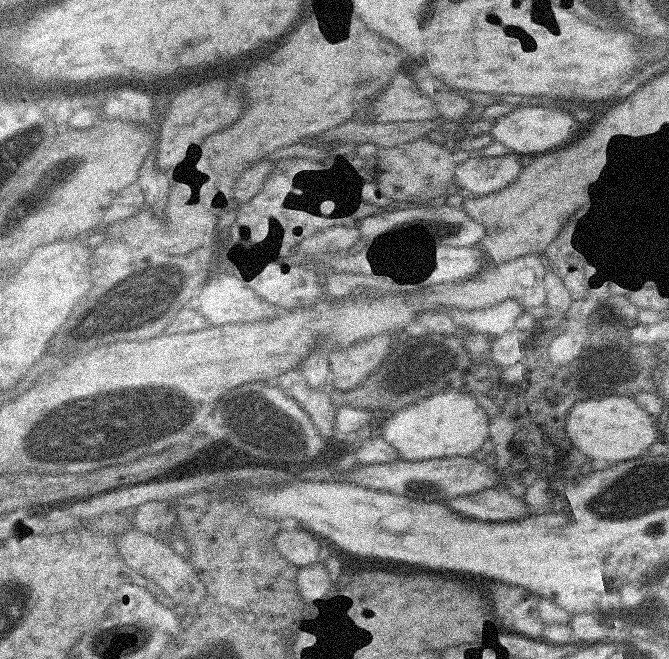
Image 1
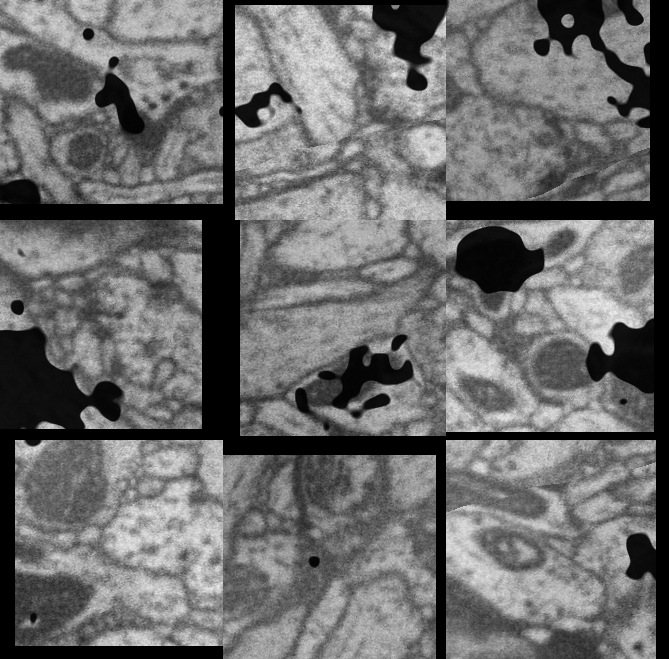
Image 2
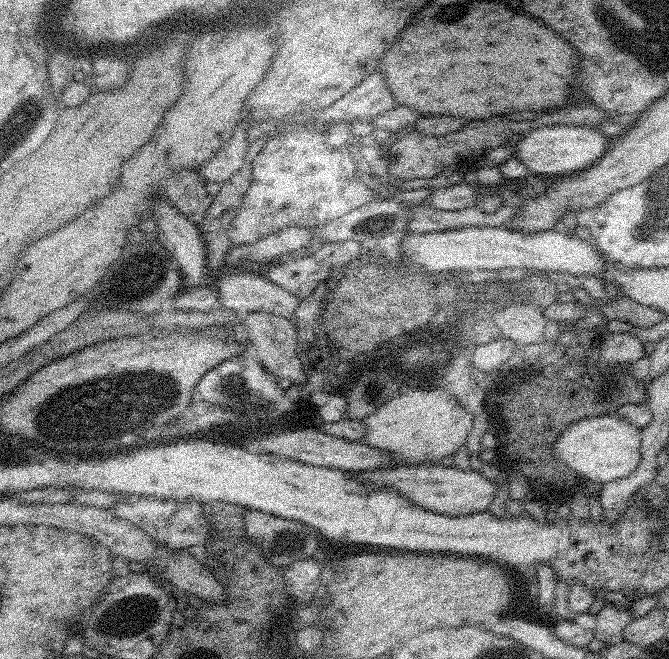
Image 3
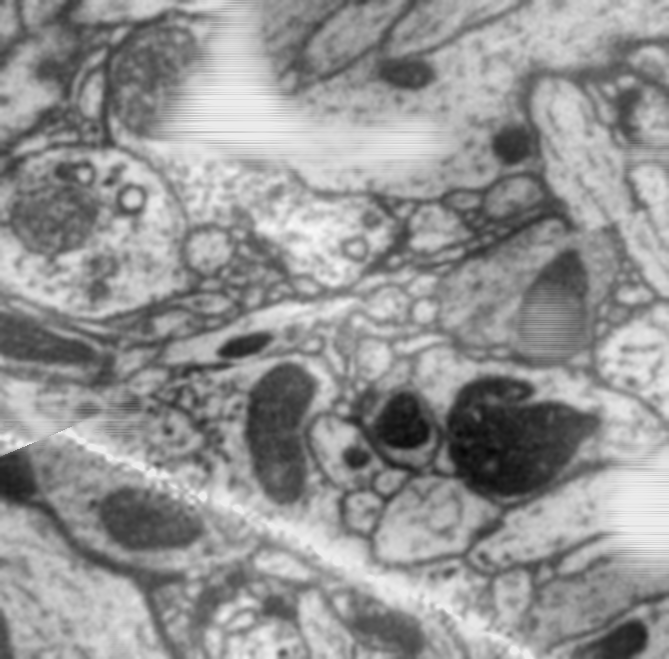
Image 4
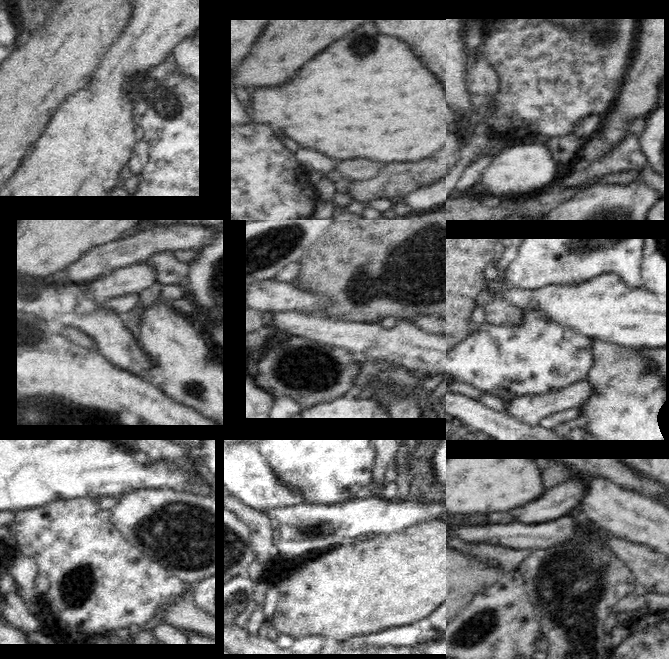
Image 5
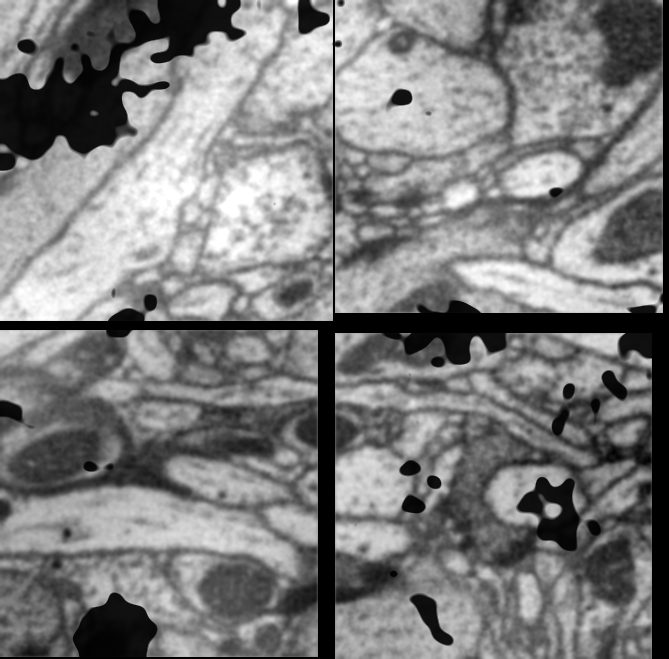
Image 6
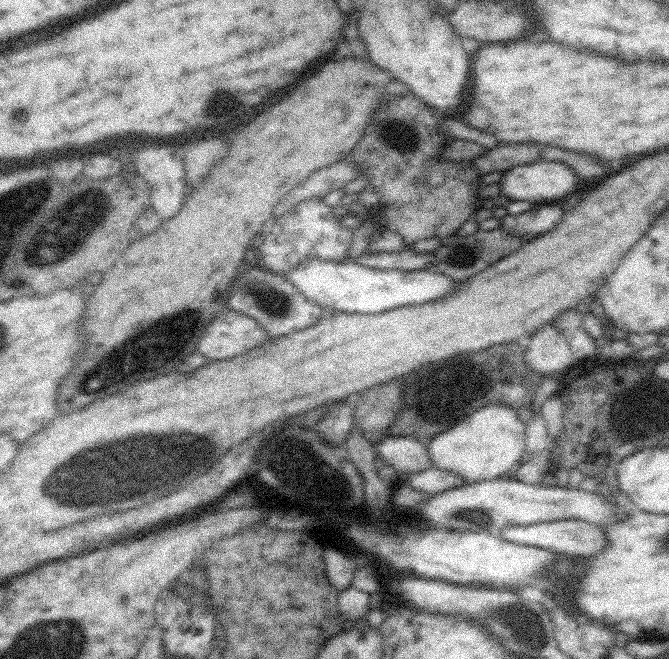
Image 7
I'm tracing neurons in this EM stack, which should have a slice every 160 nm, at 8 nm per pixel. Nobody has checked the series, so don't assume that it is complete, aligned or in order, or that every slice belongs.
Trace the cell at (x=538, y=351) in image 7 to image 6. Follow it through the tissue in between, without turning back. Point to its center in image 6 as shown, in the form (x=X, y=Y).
(x=419, y=429)

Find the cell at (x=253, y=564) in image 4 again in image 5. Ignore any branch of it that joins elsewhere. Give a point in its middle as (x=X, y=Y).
(x=193, y=536)

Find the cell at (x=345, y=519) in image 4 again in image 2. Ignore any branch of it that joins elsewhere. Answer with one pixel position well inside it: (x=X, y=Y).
(x=89, y=0)

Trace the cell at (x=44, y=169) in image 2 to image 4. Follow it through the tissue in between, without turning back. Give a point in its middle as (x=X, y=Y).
(x=329, y=643)

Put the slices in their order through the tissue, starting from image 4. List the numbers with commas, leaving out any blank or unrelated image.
4, 2, 5, 6, 3, 1, 7

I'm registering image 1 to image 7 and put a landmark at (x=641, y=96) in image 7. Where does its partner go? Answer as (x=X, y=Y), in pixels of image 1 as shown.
(x=616, y=42)

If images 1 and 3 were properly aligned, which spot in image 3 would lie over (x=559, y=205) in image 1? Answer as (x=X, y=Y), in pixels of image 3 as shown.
(x=565, y=222)

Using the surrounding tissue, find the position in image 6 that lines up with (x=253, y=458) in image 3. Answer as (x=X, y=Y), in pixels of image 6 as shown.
(x=211, y=504)

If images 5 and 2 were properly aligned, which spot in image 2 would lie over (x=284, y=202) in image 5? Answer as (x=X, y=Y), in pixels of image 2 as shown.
(x=537, y=157)

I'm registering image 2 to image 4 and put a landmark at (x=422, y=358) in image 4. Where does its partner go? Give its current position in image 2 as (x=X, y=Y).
(x=579, y=302)

